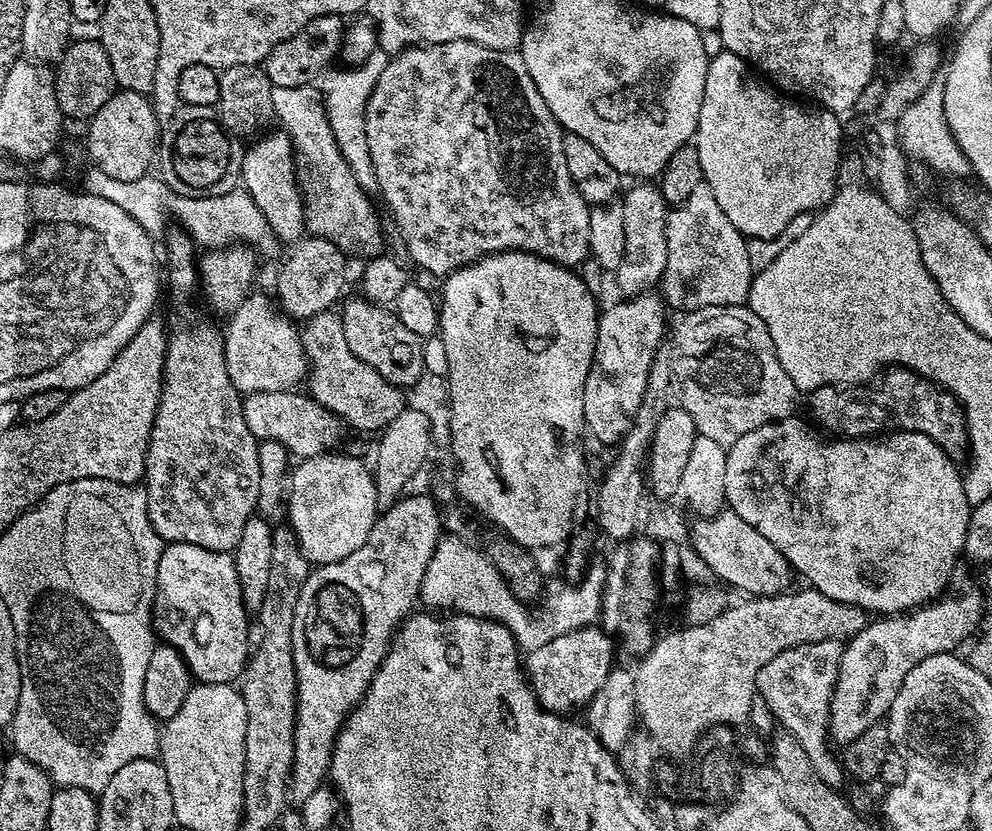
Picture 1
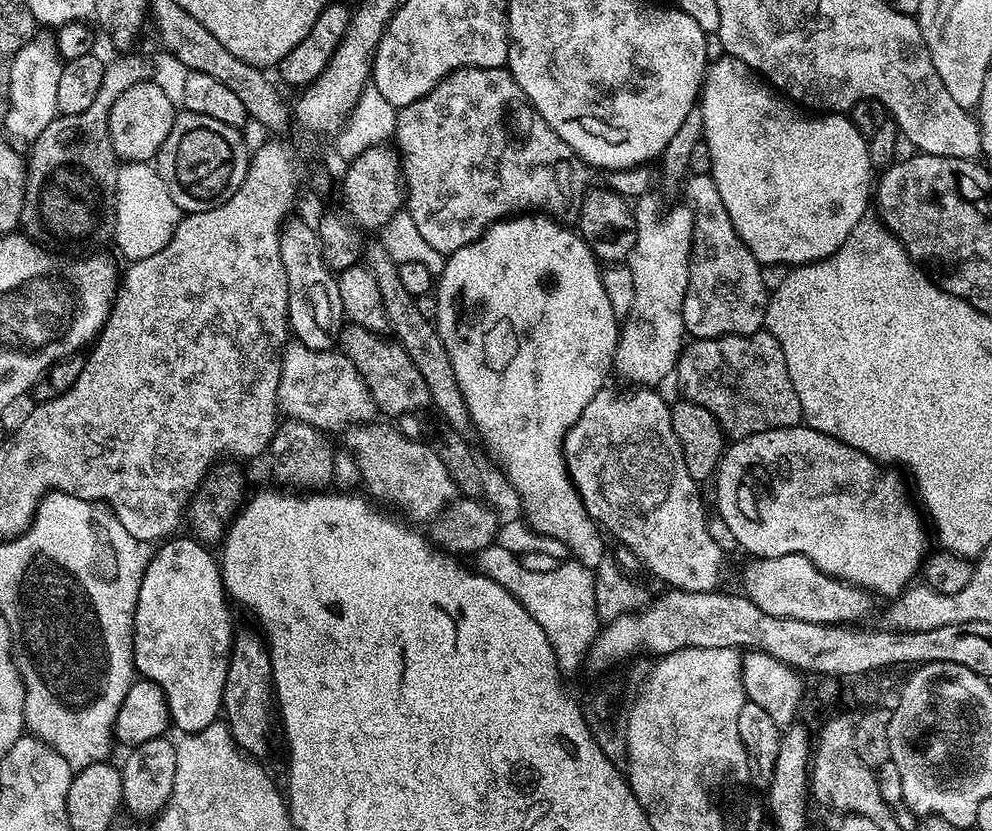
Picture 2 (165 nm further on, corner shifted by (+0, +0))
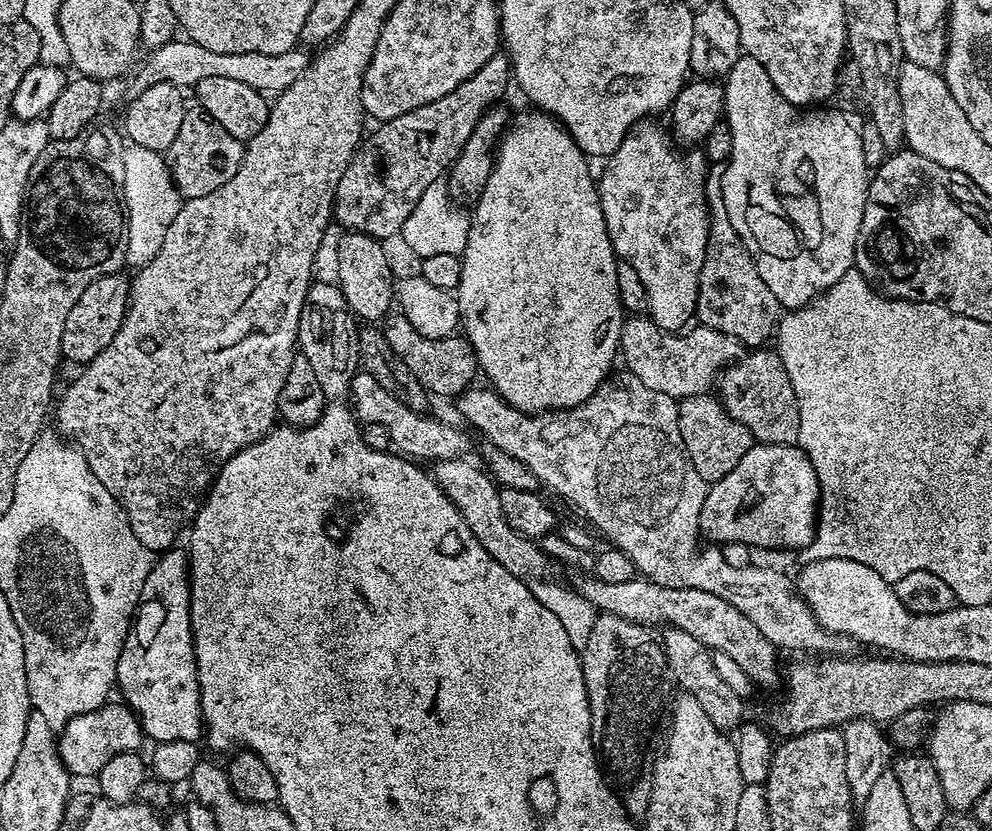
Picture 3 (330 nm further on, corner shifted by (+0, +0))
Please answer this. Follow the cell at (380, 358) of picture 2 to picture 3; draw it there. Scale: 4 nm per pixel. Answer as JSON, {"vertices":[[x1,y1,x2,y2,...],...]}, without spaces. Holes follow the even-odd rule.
{"vertices":[[389,314,382,321,382,331,386,342,410,366,410,370,418,378,418,382,433,397,452,396,459,397,461,392,473,387,475,376,478,376,476,355,470,342,463,335,453,334,446,338,425,338,418,334,410,322,399,314]]}

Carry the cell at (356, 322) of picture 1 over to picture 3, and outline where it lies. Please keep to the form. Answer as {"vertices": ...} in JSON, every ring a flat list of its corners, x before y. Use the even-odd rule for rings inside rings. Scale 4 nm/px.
{"vertices":[[345,231,343,235,336,244,335,279,340,293,346,298,348,311,353,317,361,316,364,322,383,321,394,304,394,279,388,256,384,253,385,245,361,232]]}

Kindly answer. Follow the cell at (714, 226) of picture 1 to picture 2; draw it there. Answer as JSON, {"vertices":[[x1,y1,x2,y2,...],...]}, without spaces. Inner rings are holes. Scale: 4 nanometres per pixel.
{"vertices":[[707,172,689,175,682,184,683,203,692,211,692,253,688,255,688,285,682,302,685,333,698,340,715,336,749,336,764,328,770,288,764,285,762,266,738,238,726,205]]}

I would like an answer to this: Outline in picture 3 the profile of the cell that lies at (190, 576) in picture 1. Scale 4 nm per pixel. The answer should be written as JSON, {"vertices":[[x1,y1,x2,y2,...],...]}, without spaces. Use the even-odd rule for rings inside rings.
{"vertices":[[176,551,159,553,146,582,139,584,140,597,116,667,115,687,124,695,123,703,140,719,145,737,157,745,179,740,196,744,205,731,192,641,190,569,187,555]]}

